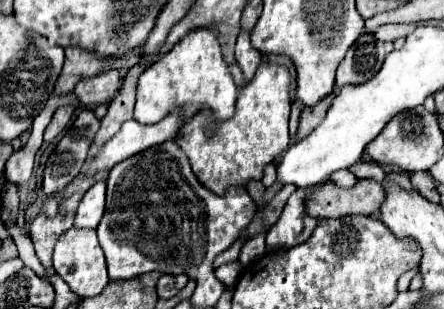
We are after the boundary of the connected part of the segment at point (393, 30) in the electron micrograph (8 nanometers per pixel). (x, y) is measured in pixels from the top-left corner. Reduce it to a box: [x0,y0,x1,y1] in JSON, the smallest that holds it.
[374,23,424,41]

